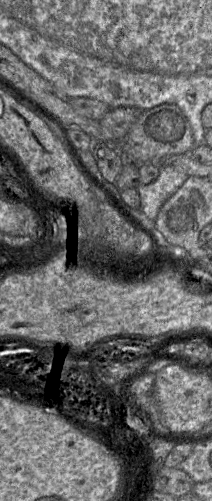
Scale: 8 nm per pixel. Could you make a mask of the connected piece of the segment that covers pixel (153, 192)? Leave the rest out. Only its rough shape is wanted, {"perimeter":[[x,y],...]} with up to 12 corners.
{"perimeter":[[161,164],[155,181],[139,185],[140,209],[155,220],[186,181],[181,168]]}

